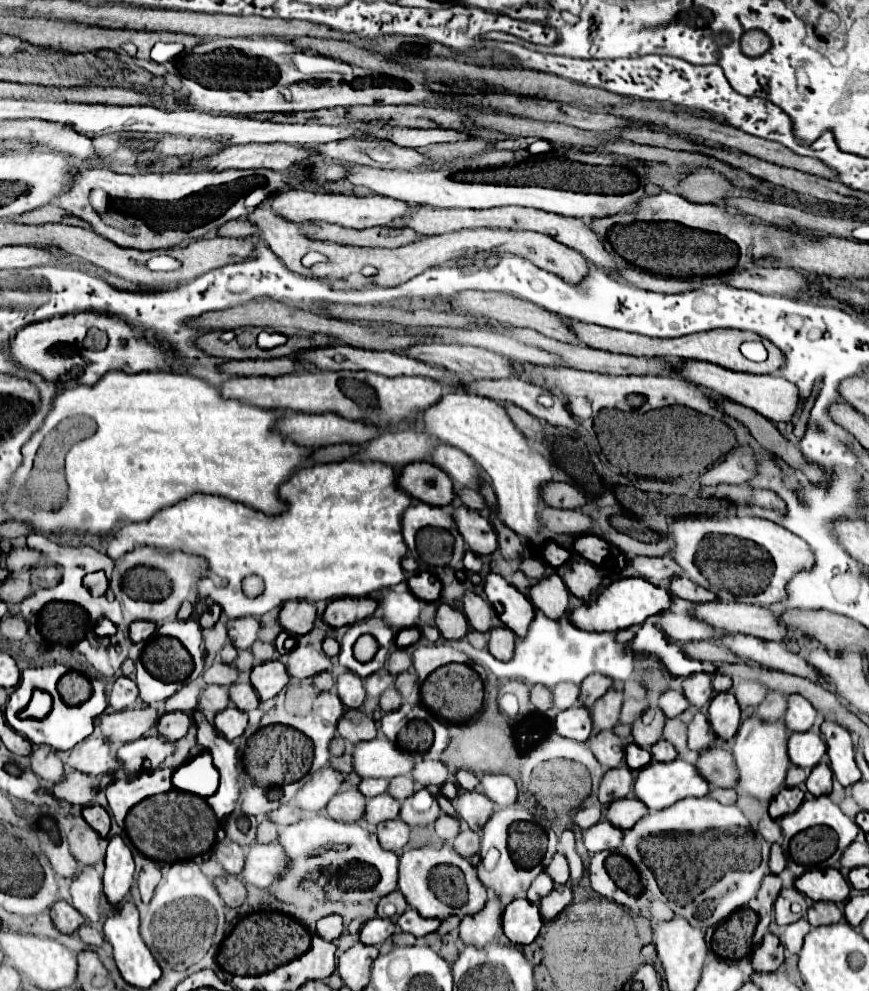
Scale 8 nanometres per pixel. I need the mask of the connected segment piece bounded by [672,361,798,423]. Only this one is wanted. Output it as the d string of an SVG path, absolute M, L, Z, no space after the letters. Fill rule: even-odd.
M686 361L686 369L682 373L672 373L678 377L684 377L696 385L702 385L720 397L728 397L744 407L750 407L764 415L766 419L772 419L774 423L790 421L798 407L798 389L790 385L786 379L778 375L750 375L750 373L738 373L732 369L722 369L720 365L708 363L708 361Z

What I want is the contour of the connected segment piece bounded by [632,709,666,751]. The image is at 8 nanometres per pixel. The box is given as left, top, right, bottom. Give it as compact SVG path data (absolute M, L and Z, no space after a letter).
M656 709L654 713L654 719L650 723L644 723L642 717L638 717L632 725L632 737L634 737L634 743L640 745L642 749L650 751L650 747L662 739L662 727L664 727L664 713L660 709Z

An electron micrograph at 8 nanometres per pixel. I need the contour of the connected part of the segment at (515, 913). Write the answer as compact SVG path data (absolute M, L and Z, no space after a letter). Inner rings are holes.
M528 899L512 901L502 915L502 933L514 945L528 945L536 939L542 927L538 907Z

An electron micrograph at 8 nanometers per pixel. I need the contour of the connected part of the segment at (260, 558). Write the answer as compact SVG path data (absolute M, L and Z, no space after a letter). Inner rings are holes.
M370 461L312 465L298 469L286 483L282 483L278 495L286 503L286 511L278 515L266 515L220 495L196 493L176 503L174 507L158 511L148 521L124 525L118 533L114 533L106 553L112 559L120 559L136 545L148 545L154 549L184 551L194 557L204 557L208 561L208 573L196 583L198 595L216 601L230 619L248 615L262 617L264 613L292 599L316 603L338 597L366 597L374 591L394 587L406 579L400 561L408 547L402 539L400 517L412 503L412 497L398 489L396 469ZM248 575L256 575L264 581L264 591L258 597L248 597L242 589L242 581Z

